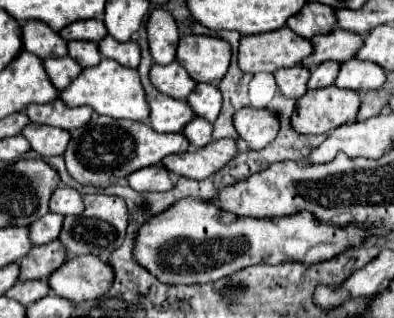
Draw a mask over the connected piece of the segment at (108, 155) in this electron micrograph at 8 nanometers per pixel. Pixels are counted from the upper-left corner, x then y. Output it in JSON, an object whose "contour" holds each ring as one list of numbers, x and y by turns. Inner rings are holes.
{"contour":[[92,114,86,126,70,132,70,142,64,152,64,162,68,174,80,184,92,184,100,188,108,188,116,184,118,178,126,178,132,172,160,164,160,160,168,154,180,154,190,148,188,140,182,134,160,134,142,122,116,120]]}

